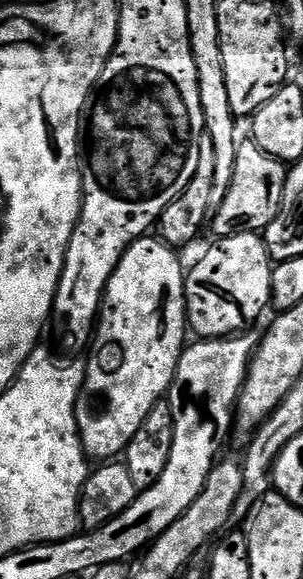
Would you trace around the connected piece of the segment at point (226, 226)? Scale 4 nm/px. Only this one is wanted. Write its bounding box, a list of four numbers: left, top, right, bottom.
[210,142,287,237]

